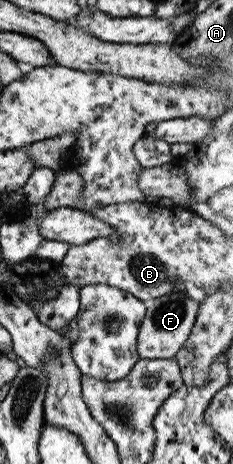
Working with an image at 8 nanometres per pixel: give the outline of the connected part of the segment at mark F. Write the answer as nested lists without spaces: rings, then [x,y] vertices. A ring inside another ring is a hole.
[[[174,290],[148,302],[145,318],[139,326],[137,352],[141,359],[168,359],[177,357],[178,350],[188,340],[191,330],[195,328],[198,308],[203,300],[193,300],[189,296]]]

